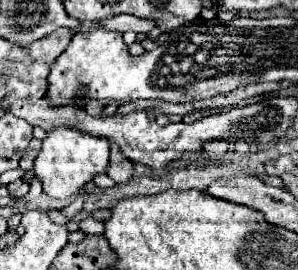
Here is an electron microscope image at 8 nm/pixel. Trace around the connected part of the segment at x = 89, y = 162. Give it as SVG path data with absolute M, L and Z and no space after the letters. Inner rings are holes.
M59 127L47 133L41 153L35 159L33 173L41 181L43 193L47 193L53 199L67 199L71 195L77 195L87 183L93 181L95 175L107 173L107 165L109 165L109 143L105 139L85 135L69 127Z

